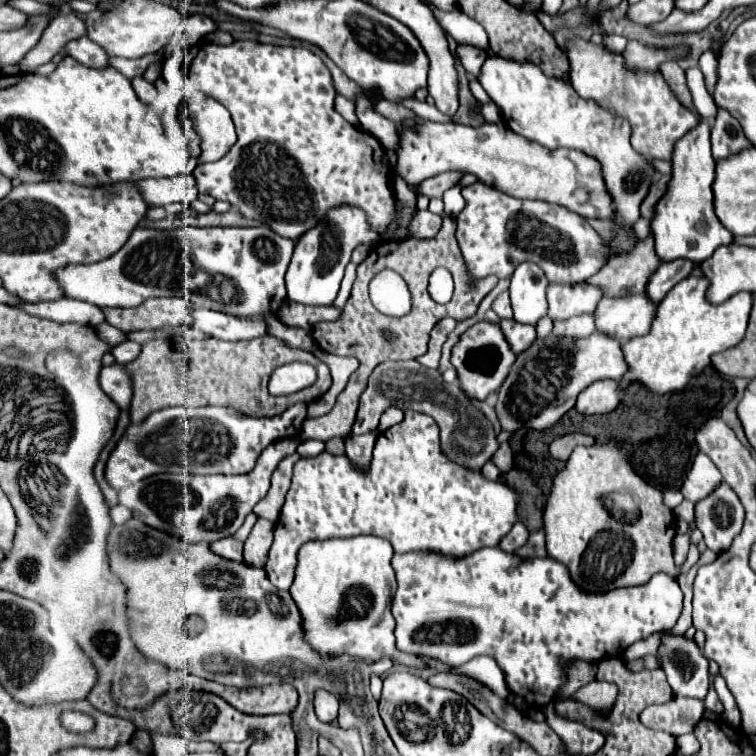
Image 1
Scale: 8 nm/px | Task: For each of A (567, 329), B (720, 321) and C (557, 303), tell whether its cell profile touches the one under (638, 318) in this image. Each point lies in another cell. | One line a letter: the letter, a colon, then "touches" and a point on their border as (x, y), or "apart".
A: touches (594, 321)
B: touches (647, 330)
C: touches (596, 305)

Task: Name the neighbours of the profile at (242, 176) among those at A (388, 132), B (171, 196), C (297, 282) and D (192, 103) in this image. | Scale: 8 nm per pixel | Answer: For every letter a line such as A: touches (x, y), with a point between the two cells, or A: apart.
A: touches (374, 138)
B: touches (196, 185)
C: touches (338, 207)
D: touches (233, 125)

